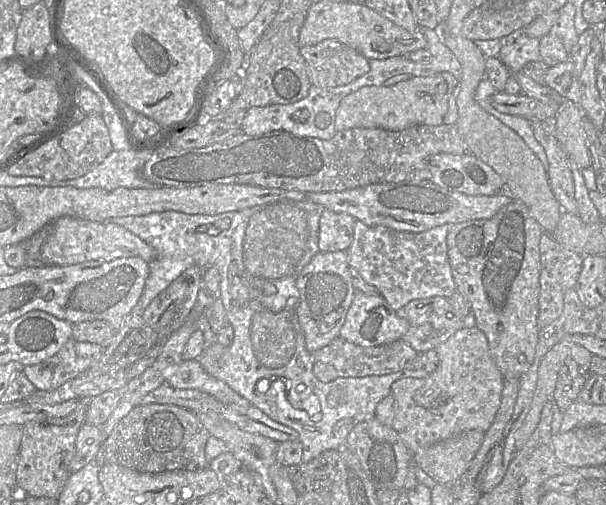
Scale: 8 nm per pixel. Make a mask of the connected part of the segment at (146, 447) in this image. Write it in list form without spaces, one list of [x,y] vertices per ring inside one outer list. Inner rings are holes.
[[[169,404],[138,405],[117,423],[94,460],[100,467],[118,464],[148,473],[200,472],[209,466],[205,454],[209,437],[210,433],[191,410]]]

